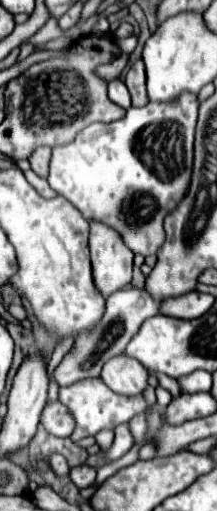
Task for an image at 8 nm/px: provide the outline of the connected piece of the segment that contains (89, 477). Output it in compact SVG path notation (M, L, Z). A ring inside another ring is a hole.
M78 465L70 469L70 479L76 487L90 487L96 479L96 469L88 465Z

